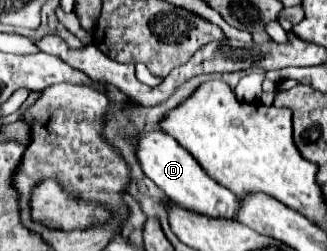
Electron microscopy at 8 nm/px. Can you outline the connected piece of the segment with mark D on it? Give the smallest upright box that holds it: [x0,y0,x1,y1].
[137,131,241,221]

